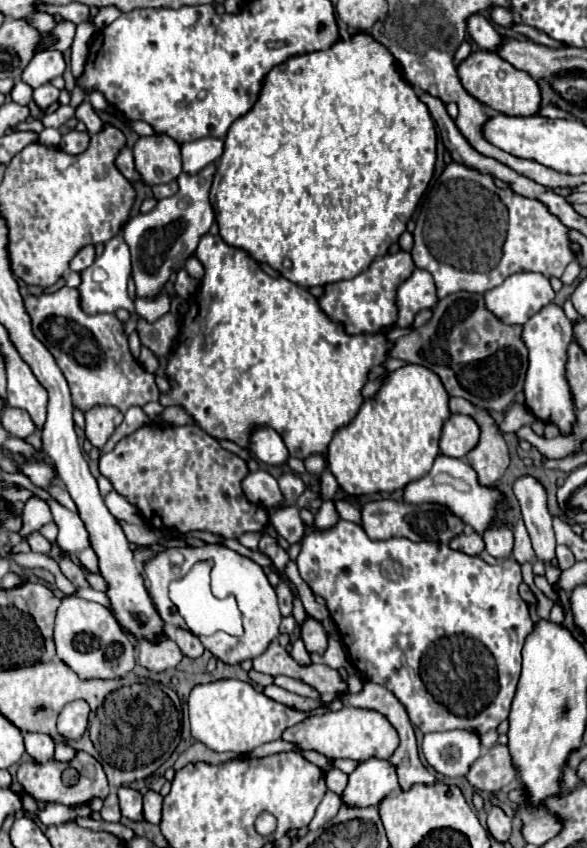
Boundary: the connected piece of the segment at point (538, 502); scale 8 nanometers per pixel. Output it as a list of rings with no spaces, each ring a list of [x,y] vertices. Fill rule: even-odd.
[[[525,474],[515,480],[513,492],[519,500],[535,554],[539,560],[549,564],[555,556],[555,534],[551,526],[551,514],[547,510],[547,490],[537,478]]]

